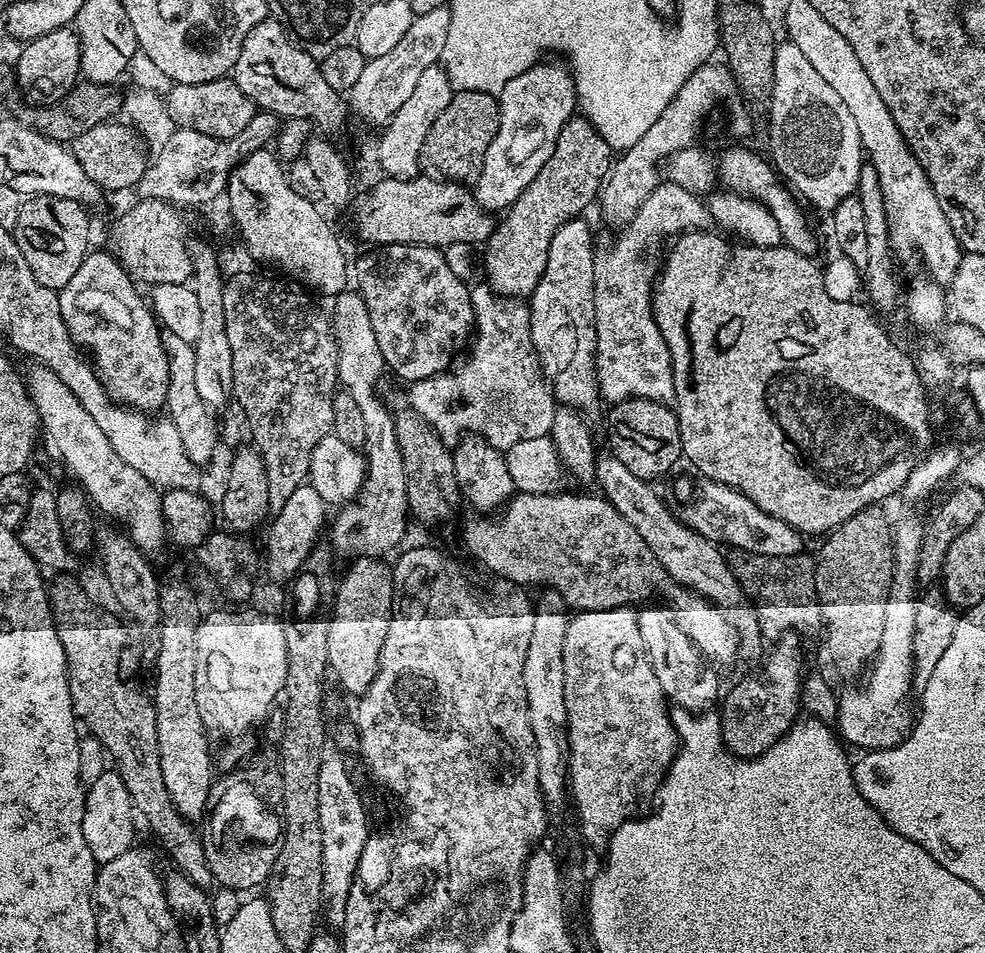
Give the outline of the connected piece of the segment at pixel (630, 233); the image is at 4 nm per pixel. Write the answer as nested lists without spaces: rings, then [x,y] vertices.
[[[660,182],[654,191],[642,203],[628,224],[619,229],[616,241],[605,252],[599,253],[596,261],[596,285],[594,302],[596,303],[596,378],[600,385],[601,397],[610,400],[613,405],[624,400],[648,399],[656,403],[671,405],[676,400],[674,374],[672,373],[671,352],[666,338],[659,329],[653,312],[653,291],[658,279],[658,269],[662,264],[660,243],[667,236],[676,238],[681,233],[707,229],[710,213],[707,203],[690,189],[671,182]]]

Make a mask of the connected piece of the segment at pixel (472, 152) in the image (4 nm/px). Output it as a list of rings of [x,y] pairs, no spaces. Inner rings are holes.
[[[457,91],[453,95],[450,106],[438,114],[434,121],[434,126],[430,126],[430,134],[426,134],[424,143],[423,163],[428,164],[433,173],[439,174],[445,180],[454,180],[457,182],[475,181],[483,168],[486,159],[486,152],[492,143],[495,134],[500,126],[500,101],[491,92],[462,92]]]

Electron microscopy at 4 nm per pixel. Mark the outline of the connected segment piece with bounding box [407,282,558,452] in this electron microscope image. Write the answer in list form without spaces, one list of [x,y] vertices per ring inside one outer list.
[[[484,282],[471,289],[471,296],[476,313],[474,339],[470,344],[472,357],[461,368],[456,366],[413,383],[408,388],[407,403],[445,442],[451,441],[451,436],[477,435],[496,449],[507,452],[518,442],[549,435],[558,401],[552,395],[552,386],[548,383],[540,364],[540,355],[534,346],[529,305],[520,298],[500,296]]]

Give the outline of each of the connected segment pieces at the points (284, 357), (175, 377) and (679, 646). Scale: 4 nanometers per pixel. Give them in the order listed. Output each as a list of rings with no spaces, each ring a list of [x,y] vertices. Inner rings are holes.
[[[238,272],[233,277],[230,276],[224,283],[223,288],[223,321],[226,322],[226,339],[230,345],[230,358],[233,359],[233,399],[244,408],[250,424],[253,445],[263,458],[264,469],[267,476],[267,504],[271,515],[281,512],[286,504],[286,499],[301,487],[309,474],[310,454],[318,442],[331,435],[333,426],[334,406],[333,398],[338,391],[338,350],[331,331],[331,317],[310,298],[312,297],[305,287],[289,278],[276,279],[262,276],[254,272]]]
[[[165,331],[163,333],[164,349],[168,355],[168,389],[166,390],[166,412],[173,426],[178,430],[178,438],[182,438],[182,446],[186,450],[186,458],[197,466],[205,466],[212,460],[216,448],[221,443],[217,417],[202,402],[195,381],[193,345],[182,341],[177,335]]]
[[[643,608],[637,613],[642,640],[646,642],[648,656],[652,658],[654,672],[658,676],[665,697],[676,707],[692,715],[711,711],[719,701],[721,692],[718,678],[706,668],[707,661],[692,639],[678,626],[675,617],[662,608]]]

